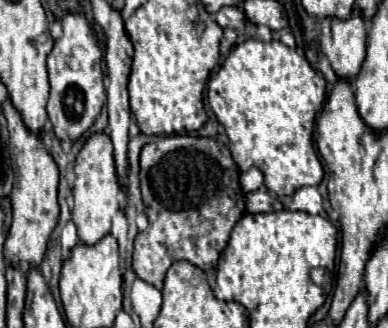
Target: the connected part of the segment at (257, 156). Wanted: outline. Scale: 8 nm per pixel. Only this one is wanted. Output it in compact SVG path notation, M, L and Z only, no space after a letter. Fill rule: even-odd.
M249 39L231 51L221 69L211 77L207 91L207 101L219 123L225 127L225 133L231 141L229 149L233 161L241 171L259 167L265 175L265 187L277 195L293 195L299 187L321 183L324 173L313 147L313 127L317 109L321 109L325 103L327 83L305 57L297 55L295 49L289 49L281 41L265 43Z

